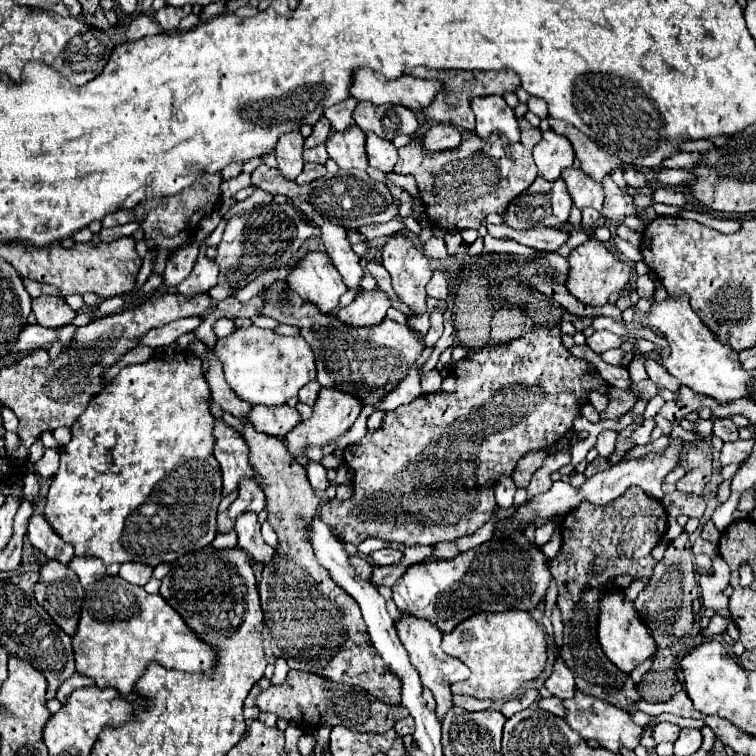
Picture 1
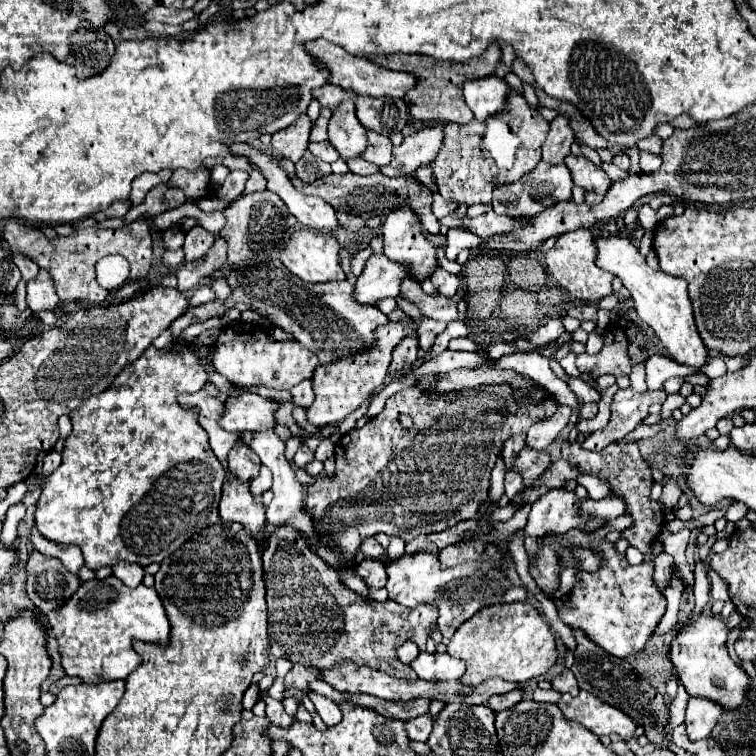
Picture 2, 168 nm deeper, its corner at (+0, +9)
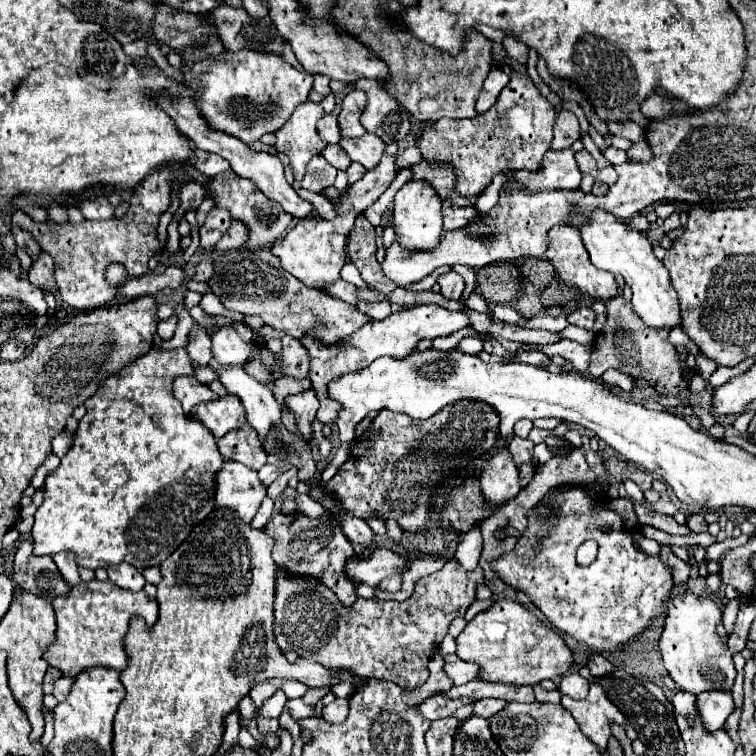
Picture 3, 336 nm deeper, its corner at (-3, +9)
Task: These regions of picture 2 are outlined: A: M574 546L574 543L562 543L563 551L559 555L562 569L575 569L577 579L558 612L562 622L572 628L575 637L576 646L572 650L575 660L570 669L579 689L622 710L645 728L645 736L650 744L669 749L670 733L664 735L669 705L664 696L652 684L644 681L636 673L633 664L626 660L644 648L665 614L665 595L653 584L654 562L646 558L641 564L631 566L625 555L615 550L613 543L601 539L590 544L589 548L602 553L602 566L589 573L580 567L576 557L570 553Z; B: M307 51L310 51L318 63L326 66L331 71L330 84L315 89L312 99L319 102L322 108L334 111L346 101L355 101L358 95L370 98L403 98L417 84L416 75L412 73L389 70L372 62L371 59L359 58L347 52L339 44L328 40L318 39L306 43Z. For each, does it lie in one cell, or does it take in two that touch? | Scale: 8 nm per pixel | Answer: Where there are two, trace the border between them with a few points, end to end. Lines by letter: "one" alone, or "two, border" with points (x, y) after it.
A: two, border (572, 629), (582, 629), (609, 653), (625, 659)
B: two, border (330, 84), (333, 83), (345, 89), (351, 89), (358, 94)

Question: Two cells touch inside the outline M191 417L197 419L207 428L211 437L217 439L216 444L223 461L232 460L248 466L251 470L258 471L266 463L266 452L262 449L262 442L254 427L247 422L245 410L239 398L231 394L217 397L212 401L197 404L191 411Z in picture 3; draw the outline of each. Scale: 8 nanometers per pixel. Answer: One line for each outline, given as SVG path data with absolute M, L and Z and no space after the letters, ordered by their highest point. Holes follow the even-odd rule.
M231 394L197 404L191 411L191 417L200 421L214 439L222 438L230 430L236 430L247 422L239 398Z
M248 422L243 423L236 430L230 430L216 441L218 451L223 461L232 460L258 471L266 463L266 452L262 449L259 434Z

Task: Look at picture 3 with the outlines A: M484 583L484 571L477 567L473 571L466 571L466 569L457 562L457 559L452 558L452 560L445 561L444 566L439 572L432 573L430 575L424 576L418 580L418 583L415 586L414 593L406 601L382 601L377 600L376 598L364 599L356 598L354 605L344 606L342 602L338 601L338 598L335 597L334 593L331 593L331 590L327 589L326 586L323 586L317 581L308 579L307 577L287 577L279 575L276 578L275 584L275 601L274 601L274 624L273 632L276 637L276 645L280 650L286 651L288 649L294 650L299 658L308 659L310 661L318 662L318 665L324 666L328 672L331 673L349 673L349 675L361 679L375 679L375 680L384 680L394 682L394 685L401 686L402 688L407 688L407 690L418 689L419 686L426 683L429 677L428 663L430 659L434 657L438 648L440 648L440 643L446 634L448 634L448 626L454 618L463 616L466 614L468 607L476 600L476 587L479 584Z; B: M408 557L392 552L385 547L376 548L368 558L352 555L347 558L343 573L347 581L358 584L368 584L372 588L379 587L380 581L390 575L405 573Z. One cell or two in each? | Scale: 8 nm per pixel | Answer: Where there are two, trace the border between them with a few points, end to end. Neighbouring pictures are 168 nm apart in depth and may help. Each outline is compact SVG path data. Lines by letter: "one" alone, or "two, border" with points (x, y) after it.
A: one
B: one

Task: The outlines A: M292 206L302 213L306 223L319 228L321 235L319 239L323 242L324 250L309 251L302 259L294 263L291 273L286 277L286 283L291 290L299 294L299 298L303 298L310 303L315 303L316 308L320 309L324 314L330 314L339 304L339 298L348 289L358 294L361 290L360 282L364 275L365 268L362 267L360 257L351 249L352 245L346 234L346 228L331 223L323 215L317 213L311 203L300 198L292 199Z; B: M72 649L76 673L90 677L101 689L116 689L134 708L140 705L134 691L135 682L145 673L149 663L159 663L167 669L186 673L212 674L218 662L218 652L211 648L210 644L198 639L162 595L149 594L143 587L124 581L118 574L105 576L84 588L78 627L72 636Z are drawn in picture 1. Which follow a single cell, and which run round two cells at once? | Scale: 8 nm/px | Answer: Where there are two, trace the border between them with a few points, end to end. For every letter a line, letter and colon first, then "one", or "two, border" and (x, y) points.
A: two, border (323, 250), (335, 269), (348, 288)
B: one

